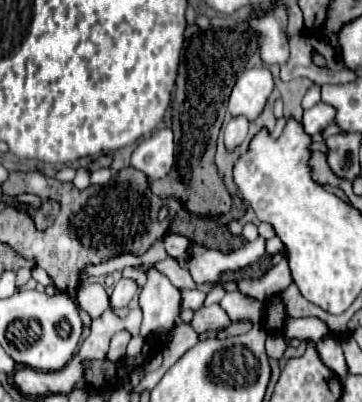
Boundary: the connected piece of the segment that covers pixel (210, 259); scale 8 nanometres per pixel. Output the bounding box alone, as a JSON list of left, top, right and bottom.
[189,245,251,285]

